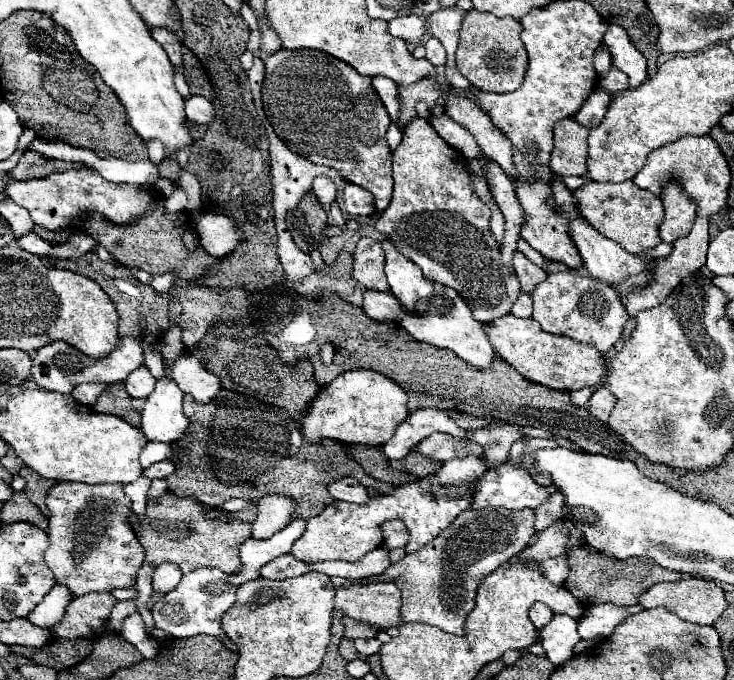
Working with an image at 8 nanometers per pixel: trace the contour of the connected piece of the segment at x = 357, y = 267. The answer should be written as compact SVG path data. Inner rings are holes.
M362 238L354 250L354 280L370 290L388 292L388 282L384 274L384 250L380 242L372 238Z

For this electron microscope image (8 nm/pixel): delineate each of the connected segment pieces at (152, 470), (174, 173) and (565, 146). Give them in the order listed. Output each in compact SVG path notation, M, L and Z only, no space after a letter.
M166 460L166 462L158 462L158 464L152 464L150 468L146 468L146 470L144 470L144 476L150 478L150 480L154 480L154 478L166 478L166 476L172 474L174 470L176 470L176 466Z
M166 158L158 168L160 168L160 176L164 176L164 178L170 178L170 180L174 180L174 178L178 178L180 176L180 172L182 172L182 168L174 168L176 166L176 160L174 158Z
M574 118L558 120L554 126L554 150L550 160L550 170L558 176L582 176L586 172L586 136L588 128L582 128L576 124Z

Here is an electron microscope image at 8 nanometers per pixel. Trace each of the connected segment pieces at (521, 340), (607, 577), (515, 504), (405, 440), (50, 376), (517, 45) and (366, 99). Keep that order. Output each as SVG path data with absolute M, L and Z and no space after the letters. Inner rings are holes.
M506 314L486 324L486 332L500 358L516 368L522 376L538 384L546 384L554 390L572 392L584 386L592 386L604 378L606 362L602 356L598 356L598 352L586 348L586 344L568 340L566 336L544 332L532 318L516 318L512 314Z
M586 546L572 548L570 556L570 574L564 582L566 590L570 590L584 608L596 606L596 604L616 604L616 606L632 606L638 604L638 598L642 592L646 592L650 586L658 582L674 582L680 580L680 572L670 572L664 568L658 568L656 564L650 564L642 558L630 558L630 560L610 560L610 556L602 556L602 552Z
M502 464L488 470L476 484L470 508L536 508L546 500L546 490L532 476L512 464Z
M436 408L416 410L408 416L408 420L404 420L396 428L394 438L390 438L384 444L384 456L388 460L402 460L414 446L418 446L432 432L444 432L456 438L466 436L466 432L458 428L444 410L436 410Z
M120 336L120 344L116 346L116 350L112 350L108 356L98 358L98 360L86 356L78 348L70 346L68 342L60 342L58 340L58 342L50 342L50 344L42 346L34 354L32 378L44 390L70 394L82 382L98 382L98 384L120 382L134 370L134 366L138 366L142 362L144 362L144 358L142 358L142 342L136 340L134 336Z
M470 10L460 30L460 44L456 50L456 64L462 76L478 90L510 92L516 90L528 68L528 54L520 40L522 24L514 18L496 18L494 14Z
M278 50L266 58L266 76L262 84L262 104L264 112L276 132L276 136L288 146L290 152L304 156L314 164L322 164L340 172L346 182L362 186L374 196L376 212L382 212L392 198L392 168L390 168L390 148L386 142L386 130L390 126L390 116L384 104L378 100L374 88L370 88L370 78L354 72L346 62L320 50Z

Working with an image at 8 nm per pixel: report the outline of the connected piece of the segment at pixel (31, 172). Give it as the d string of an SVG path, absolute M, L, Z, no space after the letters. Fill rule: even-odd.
M26 150L18 166L10 172L10 176L16 180L32 180L32 178L46 178L52 172L66 172L66 170L76 170L76 168L84 168L84 164L48 160L48 158L42 158L38 152Z

